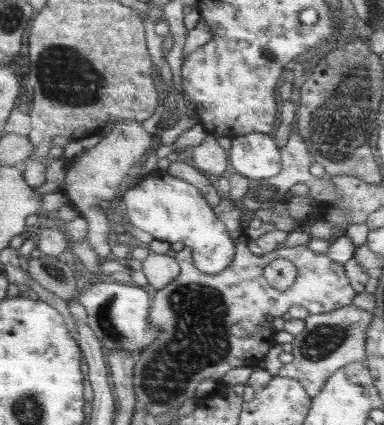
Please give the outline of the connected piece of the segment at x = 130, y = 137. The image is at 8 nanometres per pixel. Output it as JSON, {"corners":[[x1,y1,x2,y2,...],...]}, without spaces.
{"corners":[[125,119,114,122,115,126,109,134,102,137,99,144,75,159,75,165,67,168,65,186,61,188,70,200,70,206,85,217,88,222,86,238,98,256,105,260,109,254,107,234,109,224,107,218,99,212,97,202,103,198,113,198,117,192,124,189,124,184,132,173,144,162,153,150,153,135,145,131,136,120]]}

